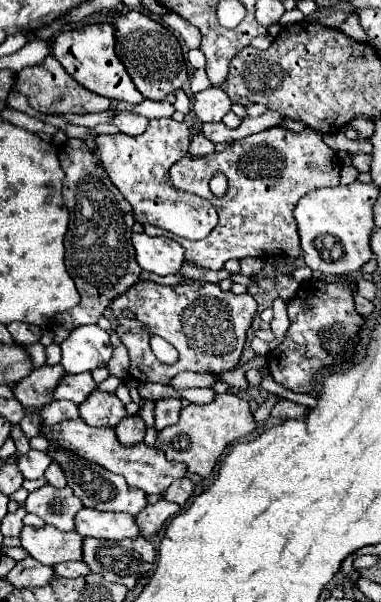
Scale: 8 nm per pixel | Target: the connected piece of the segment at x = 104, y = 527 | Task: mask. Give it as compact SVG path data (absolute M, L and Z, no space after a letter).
M83 508L75 516L75 530L85 538L101 538L101 540L123 540L137 538L139 526L133 516L119 512L99 512L93 508Z

